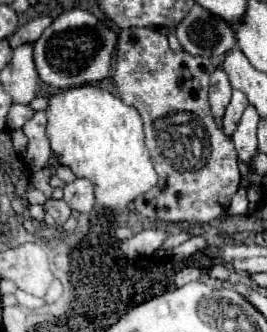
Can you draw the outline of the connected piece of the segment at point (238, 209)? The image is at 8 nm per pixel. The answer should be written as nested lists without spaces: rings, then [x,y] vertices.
[[[240,188],[232,202],[230,202],[230,208],[228,208],[228,214],[230,216],[244,216],[248,214],[248,198],[246,198],[246,188]]]

